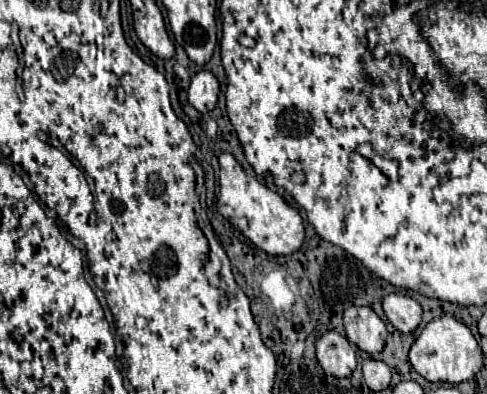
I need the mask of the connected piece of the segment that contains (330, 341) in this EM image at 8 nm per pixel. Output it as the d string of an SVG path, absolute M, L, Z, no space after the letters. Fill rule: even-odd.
M328 331L316 341L320 367L334 377L348 377L356 369L356 351L350 341L336 331Z

